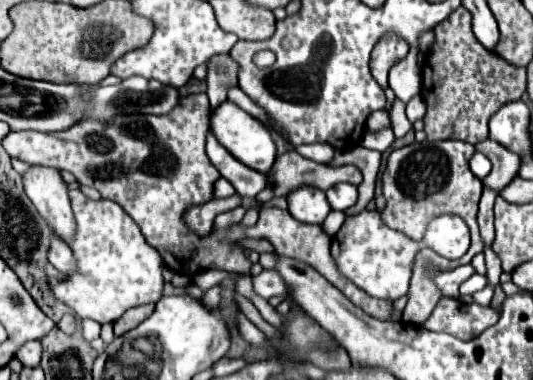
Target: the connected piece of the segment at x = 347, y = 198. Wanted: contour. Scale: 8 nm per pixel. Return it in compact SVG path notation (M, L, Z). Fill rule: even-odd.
M342 182L342 184L336 184L334 188L326 190L326 198L328 198L332 210L346 210L356 204L358 190L356 190L356 186Z

